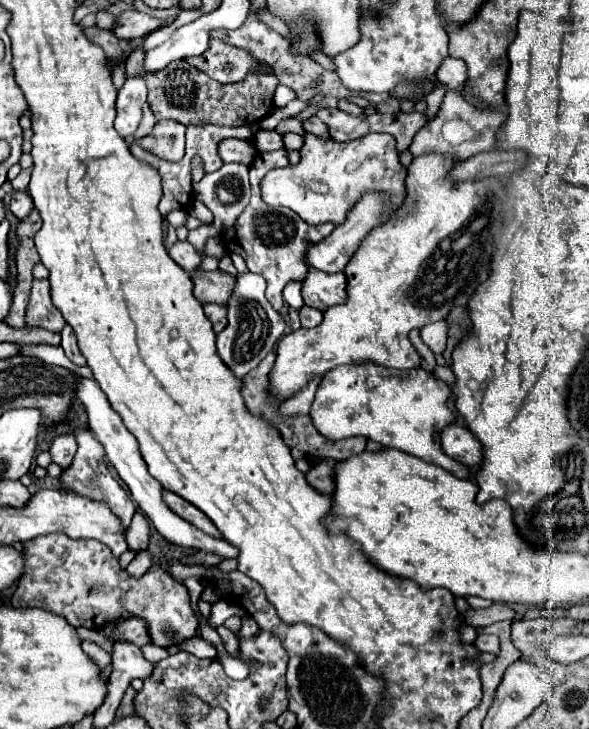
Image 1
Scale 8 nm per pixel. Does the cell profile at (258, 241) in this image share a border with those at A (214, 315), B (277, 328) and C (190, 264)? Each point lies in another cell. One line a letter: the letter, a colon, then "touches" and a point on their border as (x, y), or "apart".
A: apart
B: touches (265, 289)
C: apart

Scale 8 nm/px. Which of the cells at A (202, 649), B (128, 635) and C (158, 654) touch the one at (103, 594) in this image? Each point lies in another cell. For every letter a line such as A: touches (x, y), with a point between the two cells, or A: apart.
A: touches (187, 640)
B: touches (144, 626)
C: touches (158, 646)

